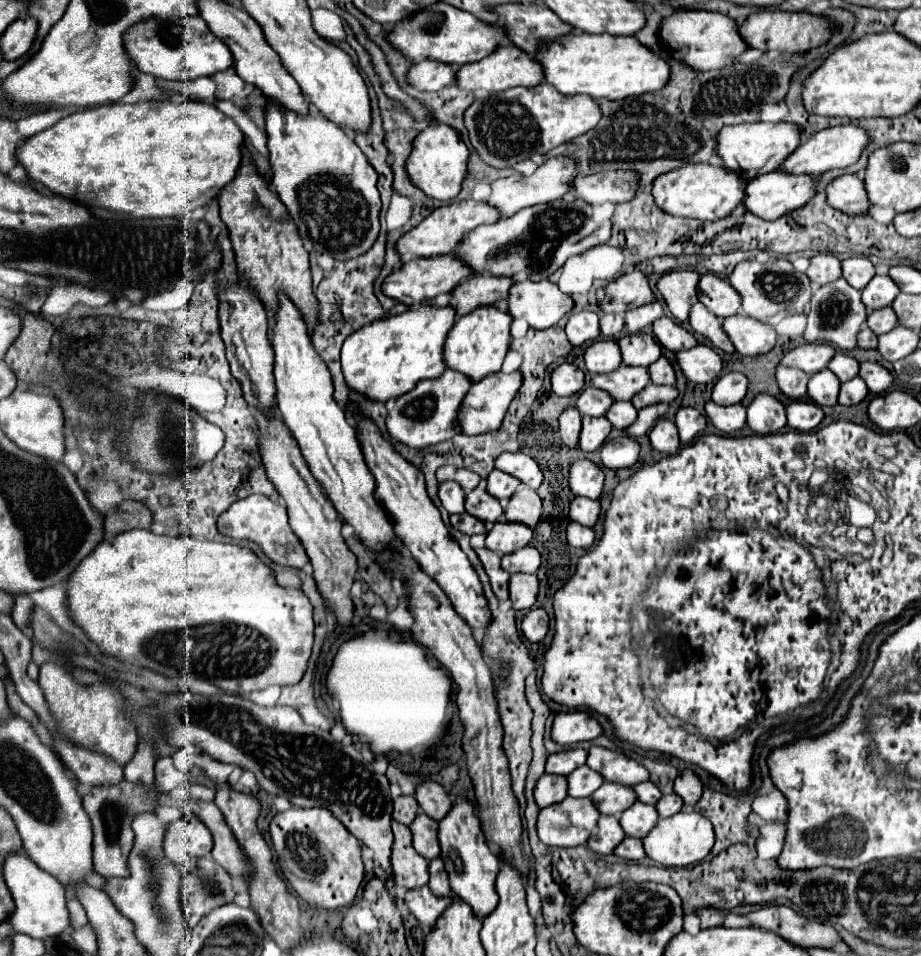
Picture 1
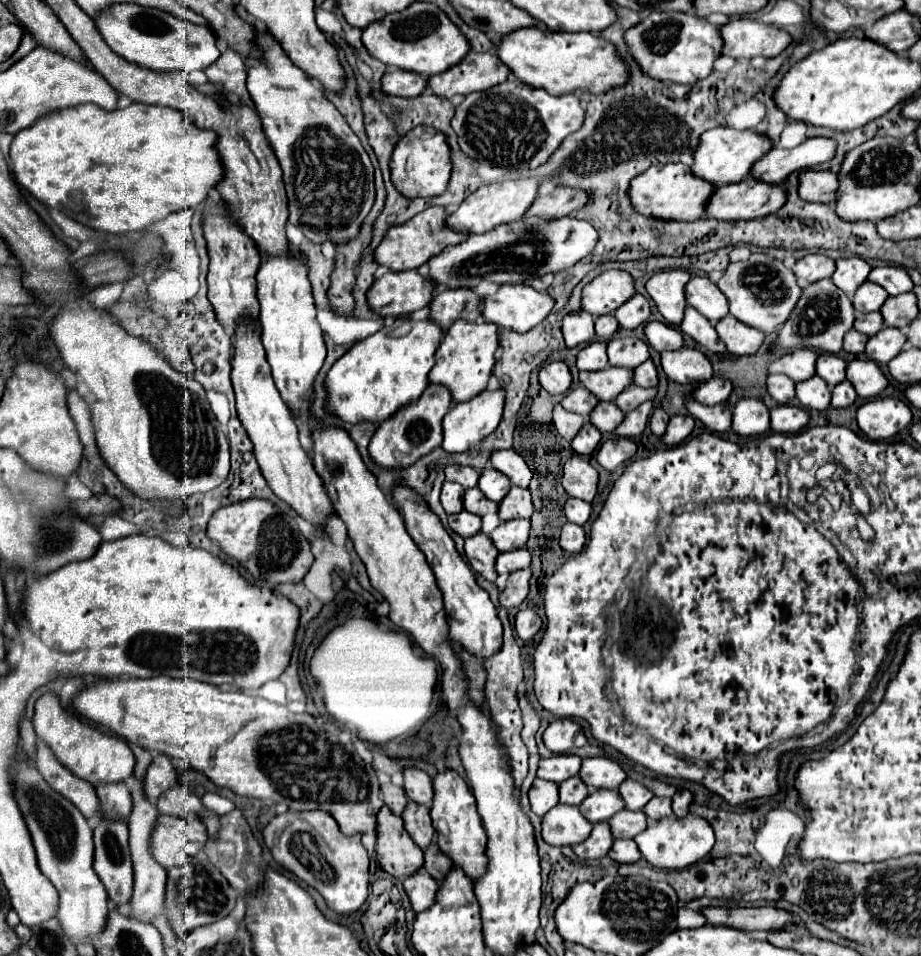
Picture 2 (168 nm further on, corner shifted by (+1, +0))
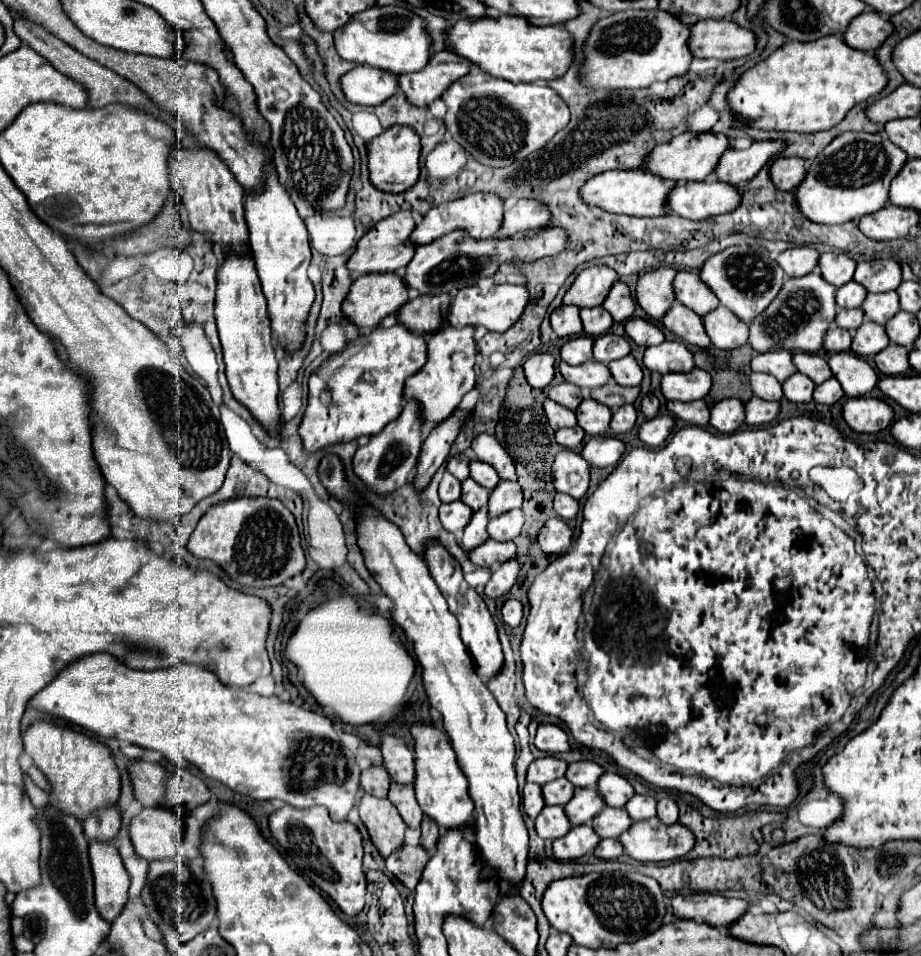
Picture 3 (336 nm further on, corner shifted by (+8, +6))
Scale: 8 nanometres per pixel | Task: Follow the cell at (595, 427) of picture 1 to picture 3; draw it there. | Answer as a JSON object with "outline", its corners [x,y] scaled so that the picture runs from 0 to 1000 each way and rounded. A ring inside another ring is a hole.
{"outline":[[[621,446],[621,448],[608,448],[604,450],[604,462],[612,469],[625,469],[630,467],[634,460],[634,452],[630,446]]]}

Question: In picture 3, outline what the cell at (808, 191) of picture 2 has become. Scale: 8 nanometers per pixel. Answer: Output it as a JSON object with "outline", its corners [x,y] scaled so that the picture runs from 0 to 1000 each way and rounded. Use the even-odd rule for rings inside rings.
{"outline":[[[845,163],[836,172],[836,188],[845,199],[862,199],[864,192],[869,192],[869,186],[873,186],[873,180],[873,167],[869,165]]]}

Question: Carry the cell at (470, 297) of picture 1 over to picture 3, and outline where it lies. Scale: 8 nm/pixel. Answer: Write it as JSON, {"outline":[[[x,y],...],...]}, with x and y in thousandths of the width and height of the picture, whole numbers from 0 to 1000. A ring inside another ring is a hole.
{"outline":[[[452,310],[432,324],[432,337],[450,349],[473,347],[480,337],[480,318],[476,310]]]}

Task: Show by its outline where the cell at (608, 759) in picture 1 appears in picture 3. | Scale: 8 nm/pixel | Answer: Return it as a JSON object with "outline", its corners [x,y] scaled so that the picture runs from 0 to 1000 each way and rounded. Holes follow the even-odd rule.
{"outline":[[[632,795],[632,797],[621,797],[615,805],[615,814],[623,820],[623,822],[632,822],[632,824],[647,824],[647,816],[654,812],[654,803],[647,797],[641,795]]]}

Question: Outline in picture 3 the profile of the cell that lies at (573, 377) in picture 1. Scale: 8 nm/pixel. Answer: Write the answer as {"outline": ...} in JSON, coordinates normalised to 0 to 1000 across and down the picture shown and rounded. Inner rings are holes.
{"outline":[[[580,370],[569,379],[569,391],[578,406],[593,406],[602,395],[602,374],[597,370]]]}

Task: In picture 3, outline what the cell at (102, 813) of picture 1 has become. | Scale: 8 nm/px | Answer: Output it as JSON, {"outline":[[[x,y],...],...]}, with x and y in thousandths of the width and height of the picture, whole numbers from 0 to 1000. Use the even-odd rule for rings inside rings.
{"outline":[[[98,881],[98,904],[102,912],[104,952],[122,967],[139,944],[141,916],[128,889],[117,881]]]}

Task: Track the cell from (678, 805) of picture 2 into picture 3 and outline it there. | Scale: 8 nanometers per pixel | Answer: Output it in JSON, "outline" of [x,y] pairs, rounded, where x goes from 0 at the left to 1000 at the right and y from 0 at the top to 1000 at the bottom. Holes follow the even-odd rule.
{"outline":[[[727,833],[719,835],[719,837],[714,839],[714,845],[712,845],[712,847],[714,847],[712,854],[717,854],[717,858],[719,858],[721,862],[730,864],[730,862],[736,860],[736,843],[734,843],[734,839],[732,839]]]}

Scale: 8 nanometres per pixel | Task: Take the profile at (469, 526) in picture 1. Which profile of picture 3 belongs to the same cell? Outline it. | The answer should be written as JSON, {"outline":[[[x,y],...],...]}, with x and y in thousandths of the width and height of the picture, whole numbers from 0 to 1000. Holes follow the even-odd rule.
{"outline":[[[499,523],[478,529],[478,546],[491,559],[499,559],[504,550],[510,546],[510,540],[512,540],[512,531],[508,531]]]}

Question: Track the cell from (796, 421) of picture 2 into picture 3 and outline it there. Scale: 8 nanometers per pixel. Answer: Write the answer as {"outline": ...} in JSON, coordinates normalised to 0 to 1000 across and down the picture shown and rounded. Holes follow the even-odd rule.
{"outline":[[[817,414],[812,421],[808,421],[808,431],[810,431],[810,444],[812,446],[827,446],[827,444],[838,441],[845,435],[847,423]]]}

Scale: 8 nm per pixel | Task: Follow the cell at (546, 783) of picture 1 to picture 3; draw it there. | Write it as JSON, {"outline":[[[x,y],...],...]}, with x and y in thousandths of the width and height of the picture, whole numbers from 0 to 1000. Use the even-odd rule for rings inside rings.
{"outline":[[[571,820],[567,826],[567,847],[571,854],[582,856],[591,845],[591,835],[586,833],[588,824],[584,820]]]}

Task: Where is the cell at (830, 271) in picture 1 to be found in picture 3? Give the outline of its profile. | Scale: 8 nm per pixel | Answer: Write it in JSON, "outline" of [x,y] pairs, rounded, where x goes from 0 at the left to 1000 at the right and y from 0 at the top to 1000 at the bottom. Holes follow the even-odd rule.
{"outline":[[[860,257],[856,262],[851,262],[843,274],[847,276],[847,280],[853,285],[853,289],[858,291],[869,291],[879,287],[886,276],[888,276],[888,264],[882,257]]]}

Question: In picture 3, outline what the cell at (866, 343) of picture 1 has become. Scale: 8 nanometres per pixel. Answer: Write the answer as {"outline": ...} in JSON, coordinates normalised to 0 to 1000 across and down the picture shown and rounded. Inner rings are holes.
{"outline":[[[903,341],[895,351],[895,366],[899,368],[921,368],[925,351],[921,345]]]}

